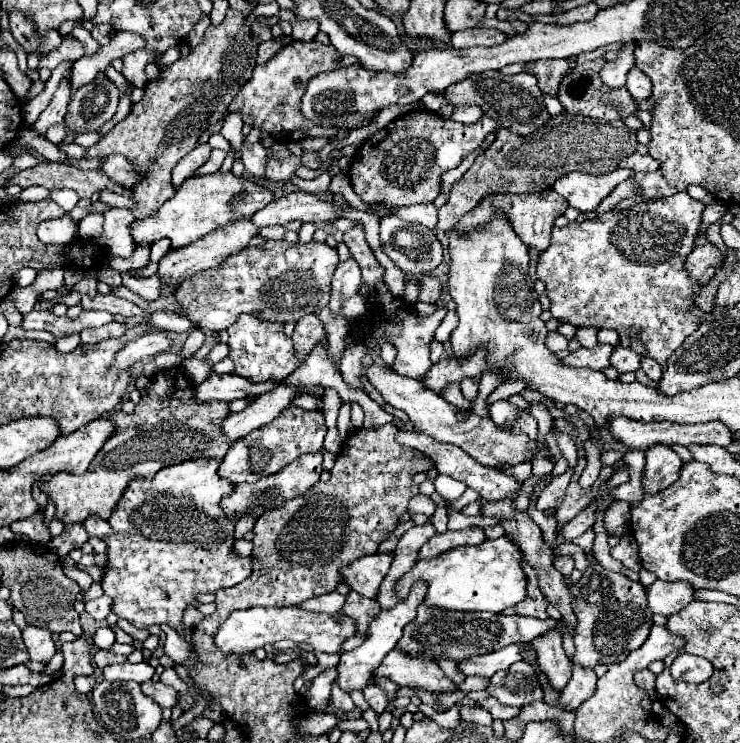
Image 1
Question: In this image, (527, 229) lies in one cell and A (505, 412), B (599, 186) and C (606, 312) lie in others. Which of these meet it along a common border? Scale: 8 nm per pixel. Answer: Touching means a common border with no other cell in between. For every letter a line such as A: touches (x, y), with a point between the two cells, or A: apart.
A: apart
B: touches (560, 195)
C: touches (550, 239)

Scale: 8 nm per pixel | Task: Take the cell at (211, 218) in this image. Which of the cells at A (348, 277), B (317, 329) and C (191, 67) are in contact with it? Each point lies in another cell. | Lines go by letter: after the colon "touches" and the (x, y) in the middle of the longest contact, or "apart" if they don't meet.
A: apart
B: apart
C: touches (158, 208)

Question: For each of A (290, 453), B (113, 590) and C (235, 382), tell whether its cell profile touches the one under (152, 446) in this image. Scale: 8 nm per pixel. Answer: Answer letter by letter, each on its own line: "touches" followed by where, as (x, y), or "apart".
A: touches (227, 451)
B: touches (158, 471)
C: touches (206, 402)

